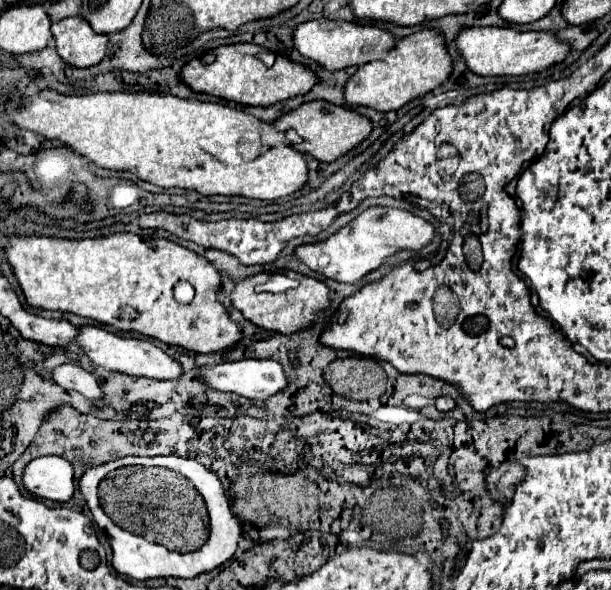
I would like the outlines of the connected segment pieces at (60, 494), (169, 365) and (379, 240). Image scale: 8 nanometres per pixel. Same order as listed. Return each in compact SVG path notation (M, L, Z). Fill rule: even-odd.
M63 456L35 458L23 472L23 484L37 498L67 502L75 492L73 464Z
M87 326L87 328L79 330L77 344L85 350L87 358L95 366L103 366L107 370L123 372L129 376L145 376L145 378L153 378L153 380L177 380L183 376L183 366L177 360L173 360L171 356L167 356L161 348L151 344L149 340L123 338L123 336L117 336L113 332L103 330L103 328Z
M373 206L359 214L349 226L341 228L337 234L329 236L317 244L305 244L297 248L297 256L315 272L347 284L357 284L369 272L381 268L385 260L401 250L421 250L435 236L431 222L399 210L399 208L379 208Z

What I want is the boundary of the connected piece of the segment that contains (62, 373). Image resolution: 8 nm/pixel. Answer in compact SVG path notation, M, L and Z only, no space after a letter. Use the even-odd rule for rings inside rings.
M79 364L57 366L53 372L53 378L65 390L77 390L89 400L103 400L103 390L101 390L97 378L91 372L83 370Z

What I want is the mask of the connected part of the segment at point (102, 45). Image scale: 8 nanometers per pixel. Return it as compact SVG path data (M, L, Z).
M79 16L63 18L51 26L57 40L57 54L75 68L89 68L103 60L109 38L93 32Z

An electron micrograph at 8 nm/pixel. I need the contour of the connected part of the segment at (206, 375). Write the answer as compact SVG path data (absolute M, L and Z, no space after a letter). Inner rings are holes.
M239 360L239 362L221 362L215 366L203 366L199 370L199 380L211 386L213 390L223 390L223 392L235 392L251 400L267 400L269 396L285 390L289 386L289 380L283 372L283 366L275 360Z

